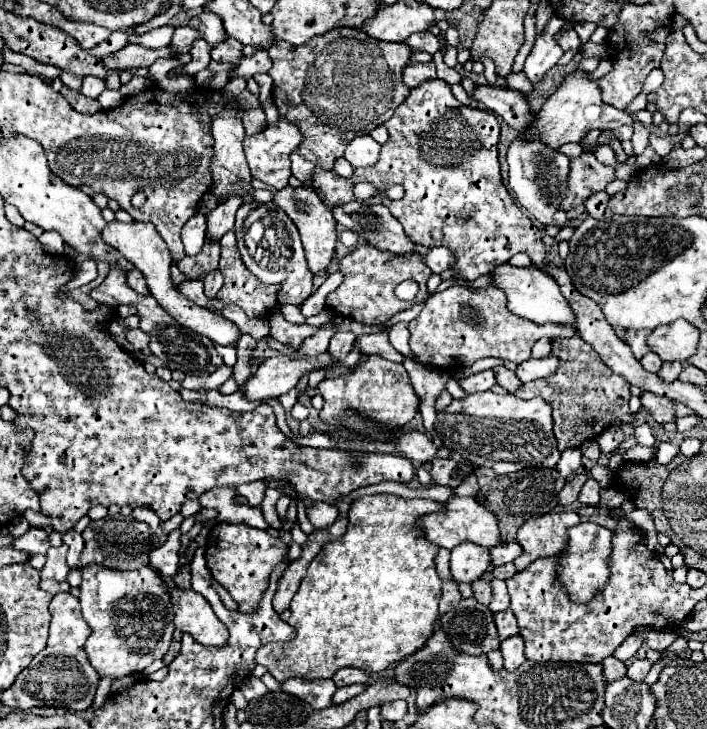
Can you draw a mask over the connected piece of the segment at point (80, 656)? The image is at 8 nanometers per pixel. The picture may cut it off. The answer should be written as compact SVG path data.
M57 593L51 601L51 629L49 629L49 641L47 647L31 661L29 667L17 675L15 683L1 693L1 703L17 709L31 709L31 707L59 707L65 711L81 711L91 707L99 677L95 675L95 669L91 667L83 643L91 635L87 621L81 615L79 599L71 593Z

